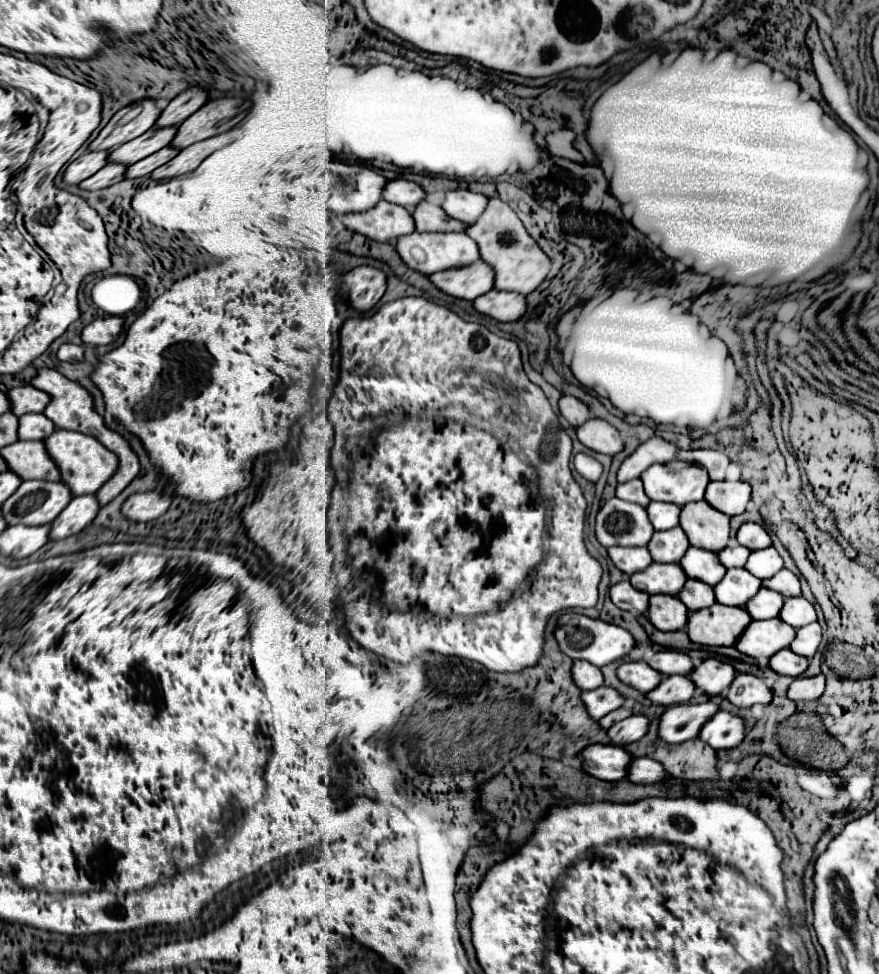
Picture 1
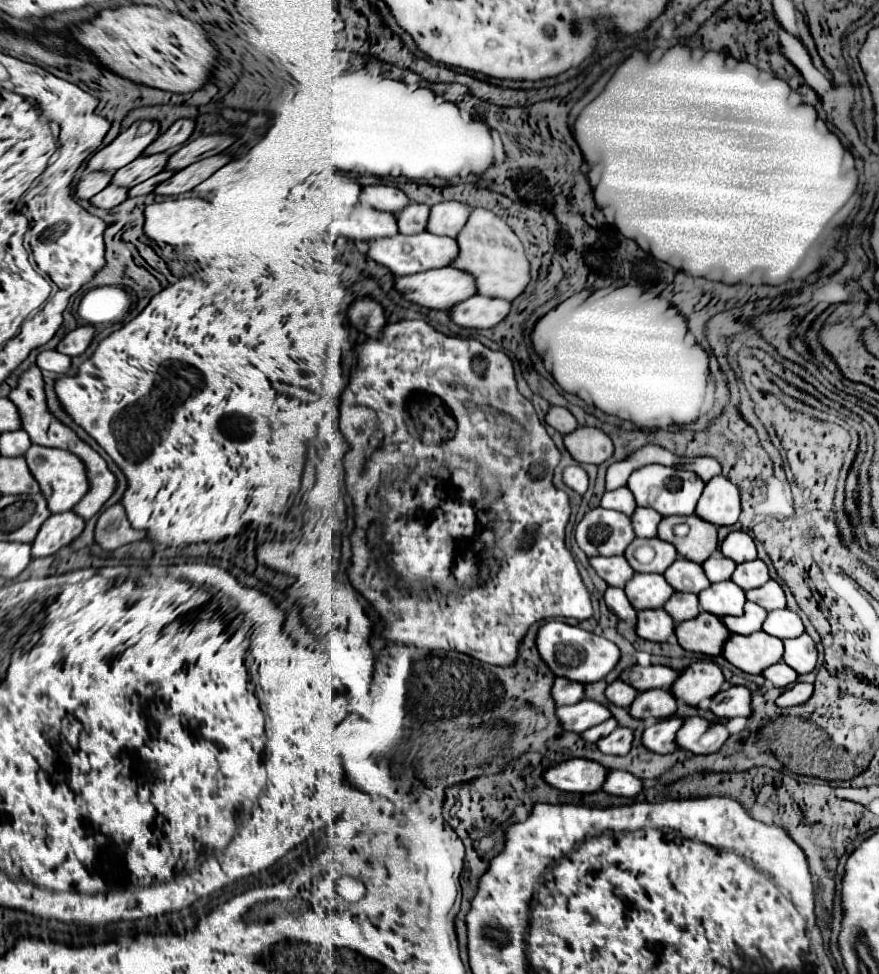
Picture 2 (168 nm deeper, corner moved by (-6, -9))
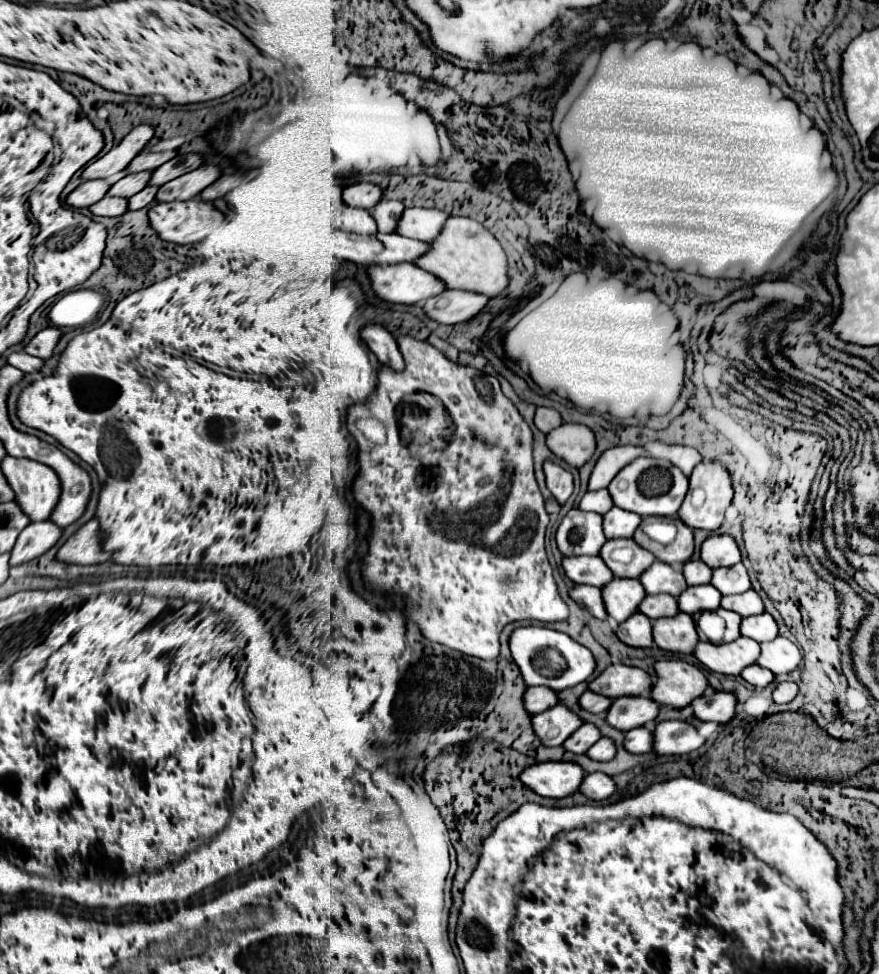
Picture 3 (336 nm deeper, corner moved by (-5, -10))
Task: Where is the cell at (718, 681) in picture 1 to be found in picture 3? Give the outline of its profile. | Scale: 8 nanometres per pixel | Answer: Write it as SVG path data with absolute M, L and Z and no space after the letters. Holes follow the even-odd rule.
M681 659L657 661L655 663L657 681L653 685L651 697L659 705L673 705L675 709L687 707L693 699L701 697L709 687L707 675Z

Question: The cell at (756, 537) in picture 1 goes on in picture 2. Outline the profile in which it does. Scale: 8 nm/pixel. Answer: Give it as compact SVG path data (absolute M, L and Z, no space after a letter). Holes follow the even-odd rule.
M730 532L720 542L720 552L722 552L722 556L734 560L736 564L756 560L756 544L754 544L752 536L746 532Z

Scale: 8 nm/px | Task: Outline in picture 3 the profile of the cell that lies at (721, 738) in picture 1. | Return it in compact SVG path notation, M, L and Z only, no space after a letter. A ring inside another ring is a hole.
M661 721L653 729L655 747L659 755L685 755L705 745L705 737L685 721Z

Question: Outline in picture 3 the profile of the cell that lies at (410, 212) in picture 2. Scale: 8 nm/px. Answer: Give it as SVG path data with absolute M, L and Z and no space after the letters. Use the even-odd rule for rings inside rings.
M383 199L381 205L375 205L373 217L377 221L379 233L395 233L403 211L405 211L405 205L401 205L401 201L387 201L387 199Z

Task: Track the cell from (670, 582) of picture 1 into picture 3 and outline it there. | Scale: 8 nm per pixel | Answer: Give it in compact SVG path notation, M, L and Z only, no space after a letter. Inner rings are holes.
M615 579L613 583L603 587L603 593L609 617L613 617L617 623L629 619L647 595L639 579Z

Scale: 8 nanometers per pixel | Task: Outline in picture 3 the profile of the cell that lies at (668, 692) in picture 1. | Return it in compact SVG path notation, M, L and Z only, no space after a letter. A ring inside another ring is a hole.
M619 697L609 707L605 719L611 727L629 731L635 727L653 725L659 715L659 705L651 697Z

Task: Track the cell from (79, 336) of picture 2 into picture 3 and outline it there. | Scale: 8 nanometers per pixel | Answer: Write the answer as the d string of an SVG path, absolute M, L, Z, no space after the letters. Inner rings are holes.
M47 327L41 333L37 333L25 347L25 351L29 355L41 357L41 359L49 359L55 353L55 347L59 343L59 339L63 337L63 331L57 327Z

